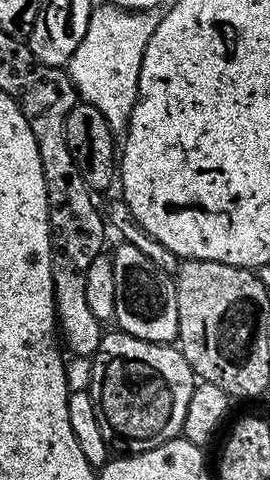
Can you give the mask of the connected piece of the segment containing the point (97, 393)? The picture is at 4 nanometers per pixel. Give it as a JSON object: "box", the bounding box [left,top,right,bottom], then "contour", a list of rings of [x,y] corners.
{"box":[91,341,194,455],"contour":[[[138,341],[131,357],[100,358],[93,368],[91,396],[105,444],[118,454],[132,455],[178,440],[185,431],[194,388],[194,371],[177,347]]]}

